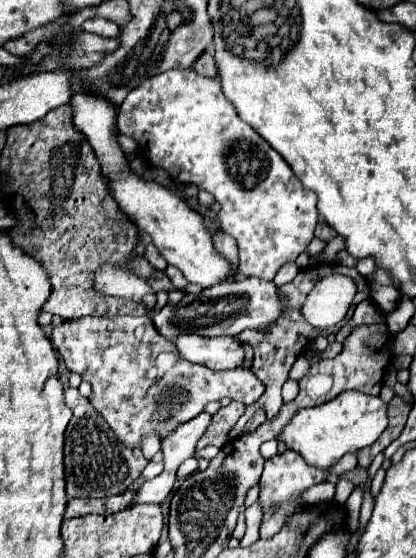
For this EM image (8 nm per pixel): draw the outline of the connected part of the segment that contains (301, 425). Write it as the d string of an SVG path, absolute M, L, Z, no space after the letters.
M343 392L321 406L299 410L291 418L291 422L281 430L279 440L283 440L287 448L297 450L311 466L329 468L343 454L371 446L385 428L387 404L379 396L369 396L363 392Z

